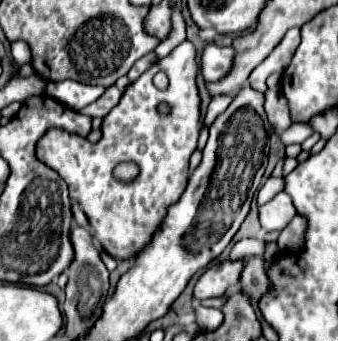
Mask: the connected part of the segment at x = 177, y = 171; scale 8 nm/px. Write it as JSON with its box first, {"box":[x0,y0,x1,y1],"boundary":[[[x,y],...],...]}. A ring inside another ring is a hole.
{"box":[37,41,201,259],"boundary":[[[183,41],[127,87],[121,101],[103,119],[103,135],[97,143],[89,143],[85,137],[71,135],[59,127],[47,129],[43,139],[37,143],[39,161],[65,179],[71,199],[79,201],[89,225],[93,227],[95,241],[115,259],[131,259],[143,251],[147,241],[151,241],[159,231],[167,207],[177,203],[187,187],[189,157],[197,149],[201,129],[197,73],[199,65],[195,45]],[[157,71],[165,71],[169,77],[169,87],[165,91],[153,85]],[[161,103],[169,107],[169,113],[159,111]],[[125,161],[133,161],[139,167],[139,175],[131,181],[113,175],[113,169]]]}

